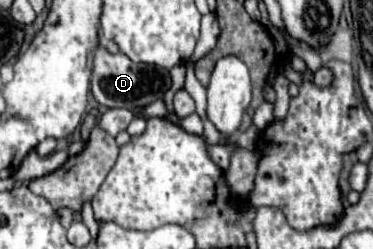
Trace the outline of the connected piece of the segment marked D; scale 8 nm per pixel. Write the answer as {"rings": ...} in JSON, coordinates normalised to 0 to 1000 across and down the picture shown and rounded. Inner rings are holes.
{"rings":[[[260,173],[249,221],[249,301],[244,301],[244,382],[265,430],[330,430],[357,438],[389,414],[410,414],[416,398],[437,390],[458,341],[453,285],[437,269],[410,269],[394,253],[357,253],[340,221],[298,213],[282,181]]]}

